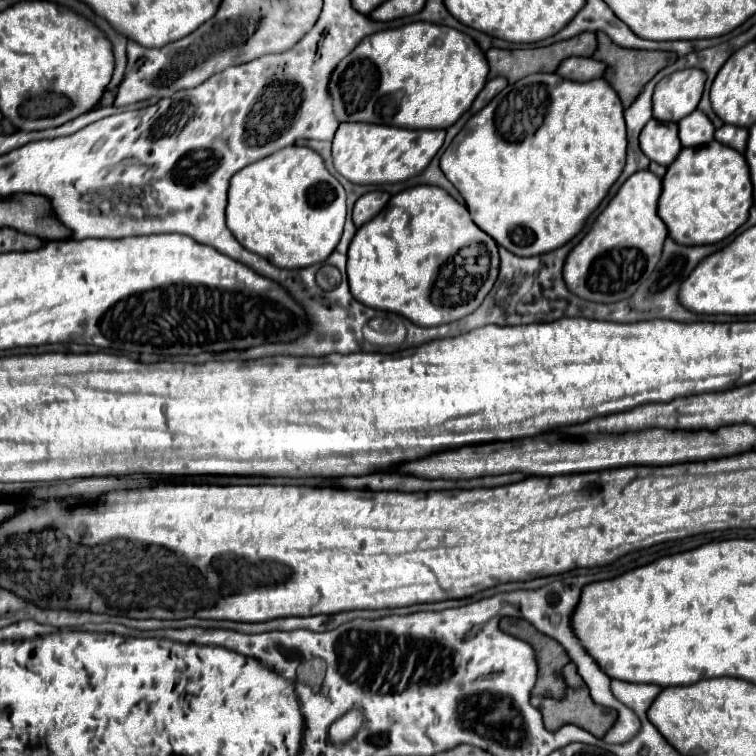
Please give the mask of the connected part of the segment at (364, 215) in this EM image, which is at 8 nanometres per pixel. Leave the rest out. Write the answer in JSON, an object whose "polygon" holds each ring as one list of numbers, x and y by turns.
{"polygon":[[373,190,363,194,353,208,353,222,355,226,363,226,365,222,369,222,373,216,379,214,379,210,389,202,389,194,383,190]]}

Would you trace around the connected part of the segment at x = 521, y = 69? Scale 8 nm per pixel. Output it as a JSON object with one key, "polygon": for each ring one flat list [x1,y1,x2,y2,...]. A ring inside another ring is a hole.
{"polygon":[[577,34,575,38,569,38,569,40,563,40,563,42,557,42,557,44,551,44,551,46,545,46,545,48,529,48,529,50,499,50,499,48,489,48,485,52,487,56,487,62,489,62,489,78,495,78,495,76,503,76,509,80,509,84,533,74,533,72,555,72,559,62,569,58,569,56,591,56,597,48,597,40,595,40,595,34]]}

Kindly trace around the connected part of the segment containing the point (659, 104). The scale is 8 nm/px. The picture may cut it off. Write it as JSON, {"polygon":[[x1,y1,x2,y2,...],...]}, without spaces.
{"polygon":[[699,68,679,70,665,76,653,92,653,118,661,122,679,122,689,116,703,94,705,72]]}

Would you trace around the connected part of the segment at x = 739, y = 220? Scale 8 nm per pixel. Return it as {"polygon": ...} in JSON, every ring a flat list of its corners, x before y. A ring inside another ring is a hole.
{"polygon":[[719,142,699,148,683,148,663,176,663,192,659,196,659,216,669,236,685,246,715,244,731,236,749,216,753,204,749,166,745,158]]}

